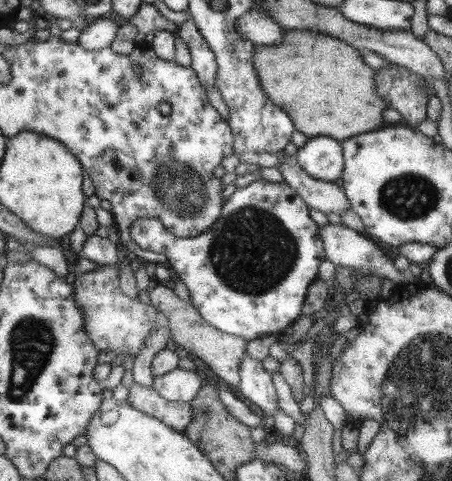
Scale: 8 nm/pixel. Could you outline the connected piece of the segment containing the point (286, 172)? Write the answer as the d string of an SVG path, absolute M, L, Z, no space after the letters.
M288 154L280 156L276 168L280 172L282 182L291 186L303 198L308 208L325 214L332 212L339 215L342 210L349 208L341 186L328 181L312 179L298 165L295 156Z

